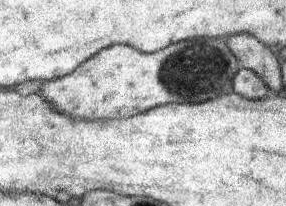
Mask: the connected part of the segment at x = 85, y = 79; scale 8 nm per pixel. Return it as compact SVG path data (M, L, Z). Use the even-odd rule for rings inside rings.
M193 39L151 54L137 51L129 45L117 44L99 51L70 75L53 81L41 81L39 95L45 97L45 101L49 101L55 109L61 109L61 113L73 119L127 118L137 113L146 113L157 105L202 103L224 94L234 93L234 78L239 69L239 61L221 39L201 39L201 41Z

